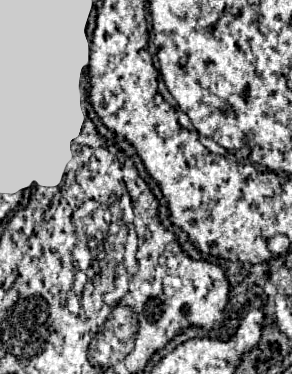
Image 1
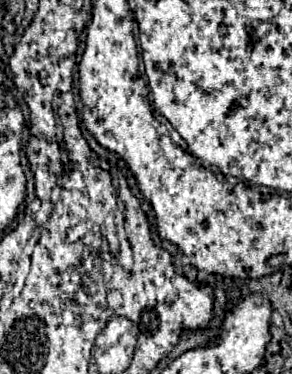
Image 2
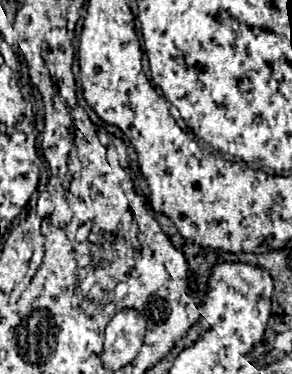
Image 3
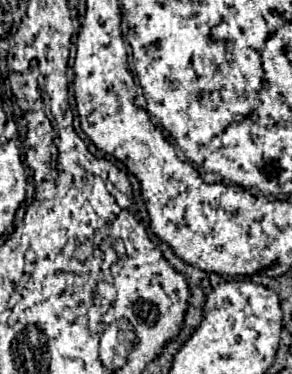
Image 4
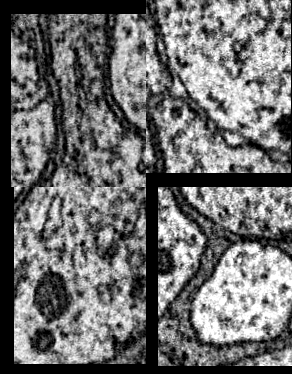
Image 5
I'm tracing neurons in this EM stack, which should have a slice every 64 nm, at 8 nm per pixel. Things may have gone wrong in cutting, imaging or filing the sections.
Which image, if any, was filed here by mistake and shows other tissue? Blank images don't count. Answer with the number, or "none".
none

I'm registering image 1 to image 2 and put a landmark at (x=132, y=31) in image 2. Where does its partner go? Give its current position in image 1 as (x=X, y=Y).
(x=141, y=14)

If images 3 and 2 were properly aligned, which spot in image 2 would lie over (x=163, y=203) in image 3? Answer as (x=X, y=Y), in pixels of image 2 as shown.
(x=166, y=230)

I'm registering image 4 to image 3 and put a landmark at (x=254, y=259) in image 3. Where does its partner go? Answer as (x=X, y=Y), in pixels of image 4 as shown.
(x=260, y=282)

